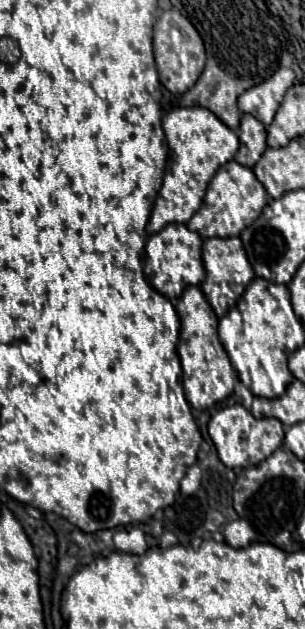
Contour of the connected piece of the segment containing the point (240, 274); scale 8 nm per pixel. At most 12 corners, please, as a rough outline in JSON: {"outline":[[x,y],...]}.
{"outline":[[238,237],[206,239],[200,285],[224,317],[256,277]]}

